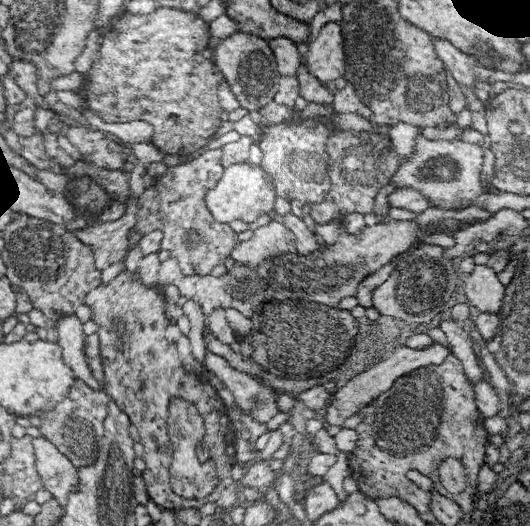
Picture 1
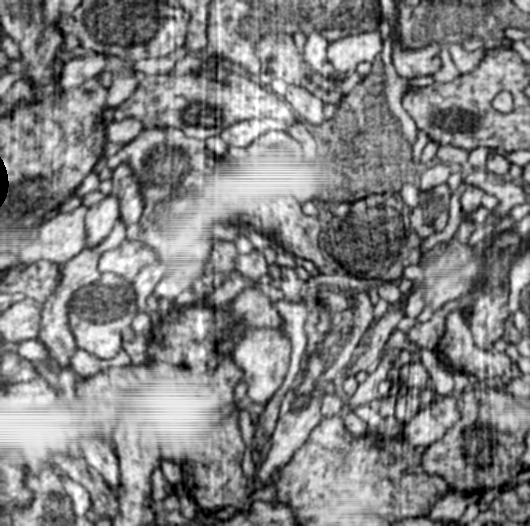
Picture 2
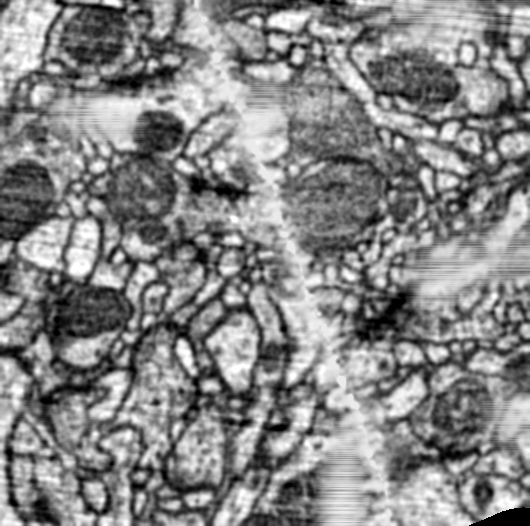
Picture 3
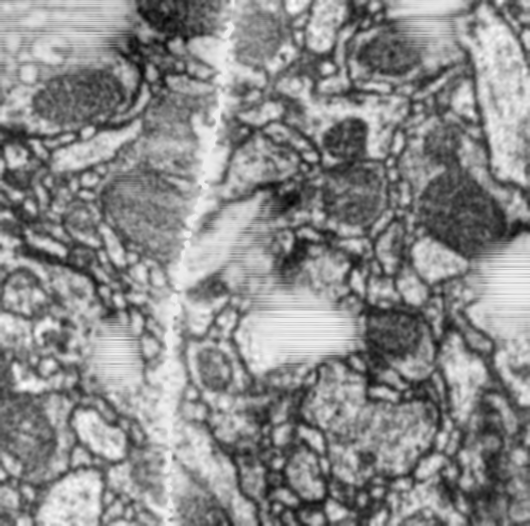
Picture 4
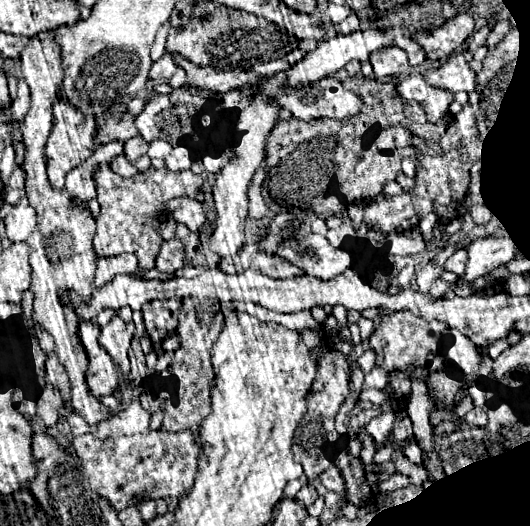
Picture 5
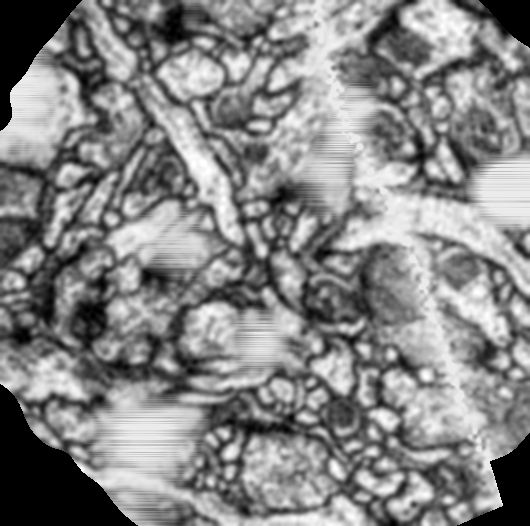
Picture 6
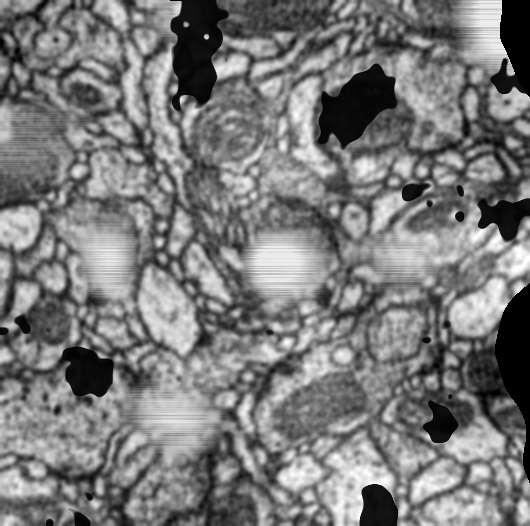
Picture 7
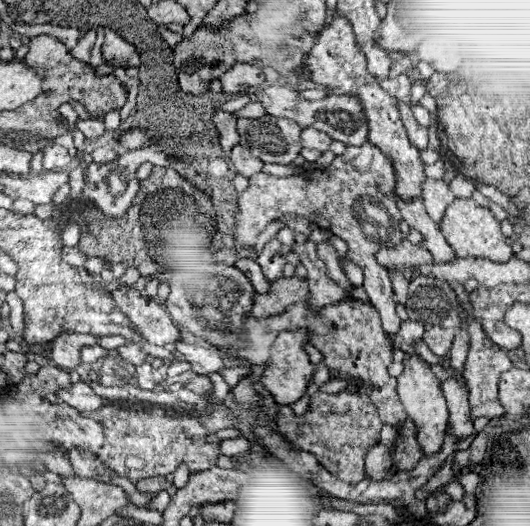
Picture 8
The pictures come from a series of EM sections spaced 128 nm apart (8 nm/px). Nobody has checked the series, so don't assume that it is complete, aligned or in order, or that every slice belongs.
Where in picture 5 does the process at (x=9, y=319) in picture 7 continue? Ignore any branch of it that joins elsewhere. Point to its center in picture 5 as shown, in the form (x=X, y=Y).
(x=19, y=223)

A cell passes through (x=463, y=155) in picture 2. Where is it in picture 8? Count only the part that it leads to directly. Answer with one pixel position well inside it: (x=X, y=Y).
(x=92, y=130)

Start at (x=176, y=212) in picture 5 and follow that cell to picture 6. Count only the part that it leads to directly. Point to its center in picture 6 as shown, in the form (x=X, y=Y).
(x=307, y=224)

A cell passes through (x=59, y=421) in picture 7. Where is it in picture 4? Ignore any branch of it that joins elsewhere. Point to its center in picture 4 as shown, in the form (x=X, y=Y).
(x=393, y=440)

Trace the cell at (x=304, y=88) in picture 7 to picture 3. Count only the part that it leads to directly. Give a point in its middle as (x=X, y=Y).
(x=442, y=159)

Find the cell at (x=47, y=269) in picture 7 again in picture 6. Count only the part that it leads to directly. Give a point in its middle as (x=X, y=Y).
(x=221, y=150)

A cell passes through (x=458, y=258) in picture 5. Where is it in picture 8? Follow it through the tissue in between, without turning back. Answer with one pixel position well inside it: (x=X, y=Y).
(x=36, y=405)

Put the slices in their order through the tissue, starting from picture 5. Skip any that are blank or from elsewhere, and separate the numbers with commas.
5, 6, 8, 2, 3, 4, 1, 7

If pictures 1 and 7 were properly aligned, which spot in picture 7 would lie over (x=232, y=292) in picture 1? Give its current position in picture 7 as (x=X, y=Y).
(x=285, y=303)

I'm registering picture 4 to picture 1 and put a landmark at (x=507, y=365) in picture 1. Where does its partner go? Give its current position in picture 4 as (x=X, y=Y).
(x=152, y=17)

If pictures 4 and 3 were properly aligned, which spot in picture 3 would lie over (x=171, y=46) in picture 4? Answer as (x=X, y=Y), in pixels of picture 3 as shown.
(x=305, y=21)

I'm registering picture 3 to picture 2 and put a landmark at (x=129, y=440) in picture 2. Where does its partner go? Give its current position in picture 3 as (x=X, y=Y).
(x=111, y=447)

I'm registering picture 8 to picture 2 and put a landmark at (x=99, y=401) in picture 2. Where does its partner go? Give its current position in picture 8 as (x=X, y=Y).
(x=448, y=391)

